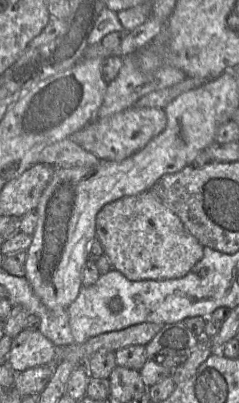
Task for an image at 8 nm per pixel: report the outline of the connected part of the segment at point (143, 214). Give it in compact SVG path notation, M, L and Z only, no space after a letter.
M150 190L105 205L96 216L96 238L112 267L131 281L181 278L203 257L204 246Z

